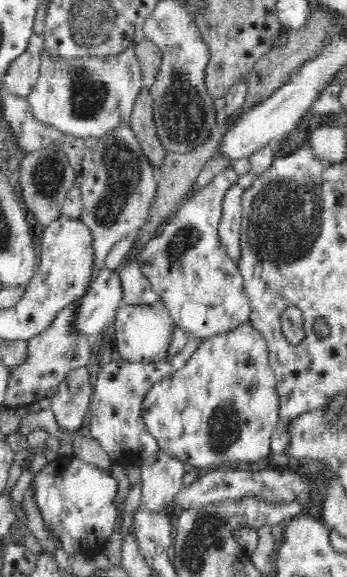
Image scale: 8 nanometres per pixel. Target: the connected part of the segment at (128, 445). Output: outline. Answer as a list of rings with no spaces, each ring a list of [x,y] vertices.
[[[190,335],[189,342],[183,347],[181,354],[174,358],[166,357],[154,363],[112,360],[99,369],[89,405],[90,430],[88,433],[98,440],[113,461],[127,463],[132,459],[145,460],[161,451],[159,441],[150,433],[143,420],[144,400],[153,385],[184,367],[199,341]]]

